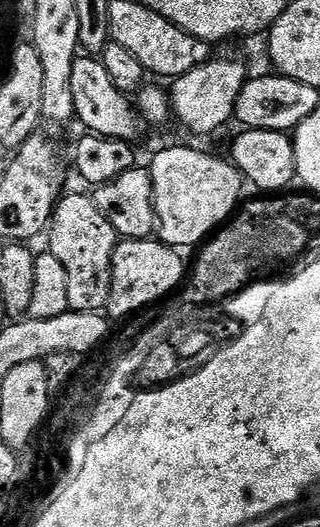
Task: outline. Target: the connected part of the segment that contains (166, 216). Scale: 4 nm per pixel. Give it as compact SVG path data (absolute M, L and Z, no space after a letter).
M174 145L171 149L162 149L148 162L152 187L154 188L154 216L156 218L156 237L165 245L183 247L182 245L203 244L219 227L230 220L239 208L238 196L242 193L244 178L229 160L213 157L210 153L201 153L198 149L189 149L186 145Z

